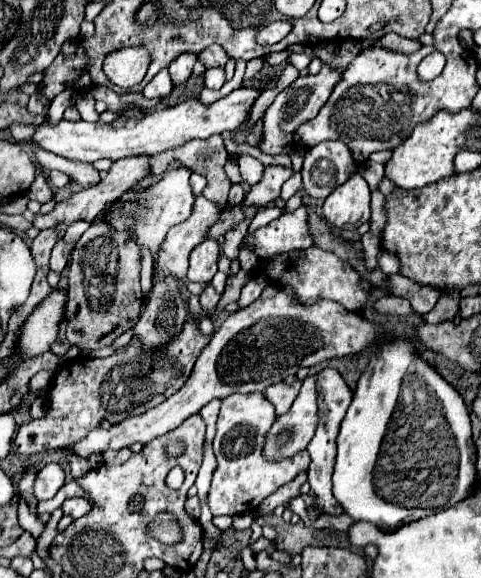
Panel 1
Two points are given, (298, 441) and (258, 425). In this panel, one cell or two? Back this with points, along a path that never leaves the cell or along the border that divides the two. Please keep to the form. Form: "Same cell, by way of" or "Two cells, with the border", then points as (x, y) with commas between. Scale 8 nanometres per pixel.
Two cells, with the border (278, 416), (272, 429), (267, 434), (264, 455), (268, 459), (281, 461), (285, 458), (292, 458), (297, 452), (306, 451)

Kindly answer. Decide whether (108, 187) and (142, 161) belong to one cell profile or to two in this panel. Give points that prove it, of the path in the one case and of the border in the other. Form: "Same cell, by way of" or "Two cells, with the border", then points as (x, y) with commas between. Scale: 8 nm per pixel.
Same cell, by way of (124, 173)

